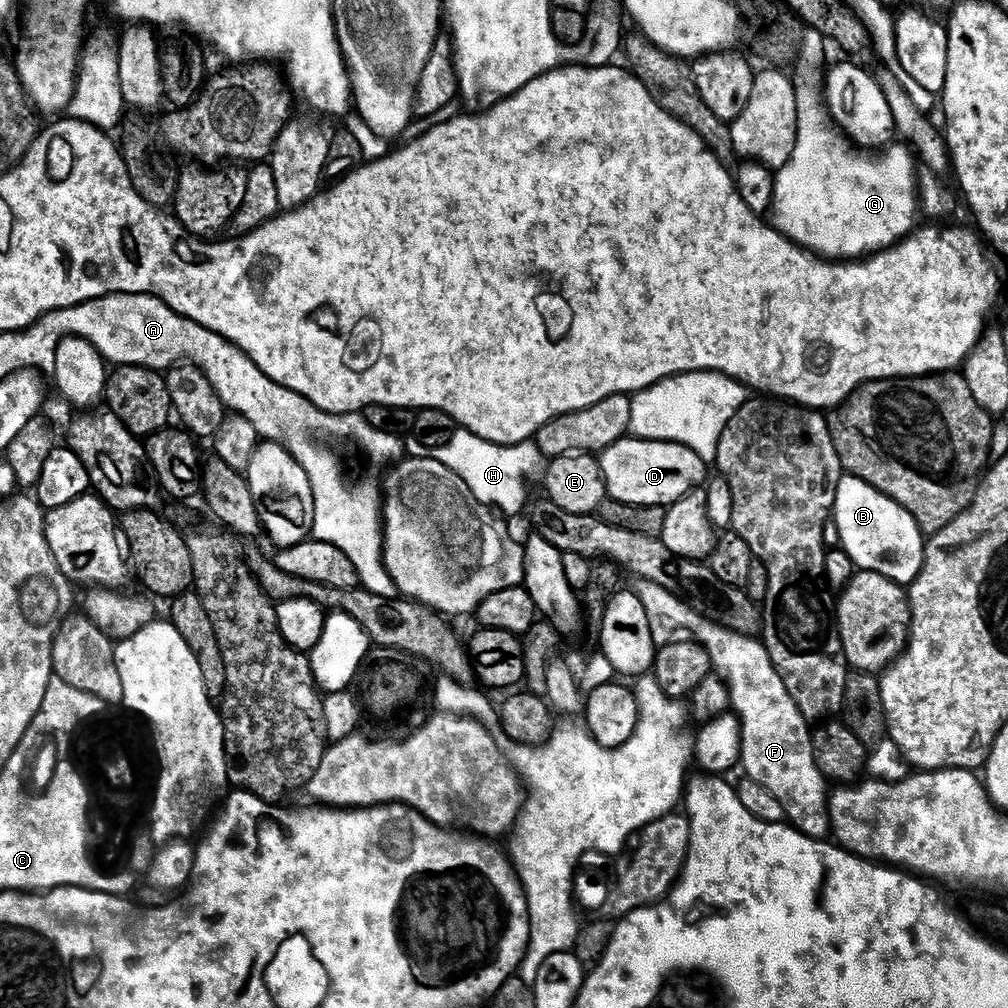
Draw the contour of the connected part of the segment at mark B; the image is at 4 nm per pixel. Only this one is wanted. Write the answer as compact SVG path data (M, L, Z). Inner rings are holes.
M845 474L836 495L834 528L835 524L840 531L839 543L859 571L877 572L901 586L910 586L916 581L924 565L926 537L911 514L887 494L856 476Z

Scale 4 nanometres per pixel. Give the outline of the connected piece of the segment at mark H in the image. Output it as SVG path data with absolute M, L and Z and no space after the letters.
M463 430L457 431L452 438L449 444L434 449L430 453L431 459L442 462L447 468L454 470L454 474L460 477L465 489L481 505L489 504L490 507L497 508L508 516L518 515L528 500L528 479L536 475L539 477L546 464L546 457L540 453L539 446L534 442L491 444L472 432Z

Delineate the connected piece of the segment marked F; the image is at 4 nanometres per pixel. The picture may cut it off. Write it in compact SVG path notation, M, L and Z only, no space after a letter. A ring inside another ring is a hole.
M748 668L748 688L736 692L731 711L739 717L743 728L740 759L742 768L748 771L747 779L766 786L774 798L784 803L784 814L791 827L808 836L827 837L832 830L828 816L830 792L824 789L826 777L816 761L813 729L808 728L810 720L800 712L779 670L764 672L764 668L756 668L756 676L752 676L752 668Z

